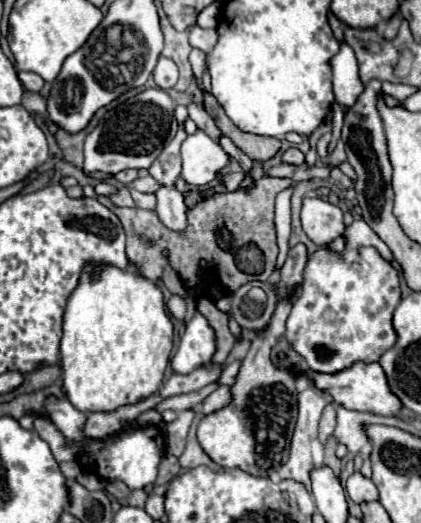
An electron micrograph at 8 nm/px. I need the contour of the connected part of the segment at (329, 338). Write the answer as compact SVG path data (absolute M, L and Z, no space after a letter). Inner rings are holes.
M329 247L307 257L301 295L285 323L285 339L305 359L309 371L339 373L355 361L373 363L397 341L393 311L401 301L399 271L377 249L361 247L359 261L345 263L341 253Z

